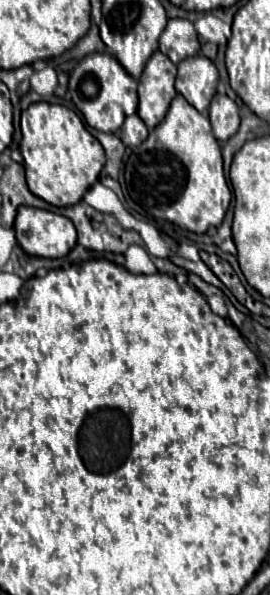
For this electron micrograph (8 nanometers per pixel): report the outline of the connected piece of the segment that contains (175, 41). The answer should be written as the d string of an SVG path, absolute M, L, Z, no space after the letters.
M169 19L161 39L159 51L167 55L175 65L185 57L197 55L201 51L197 31L189 19Z

